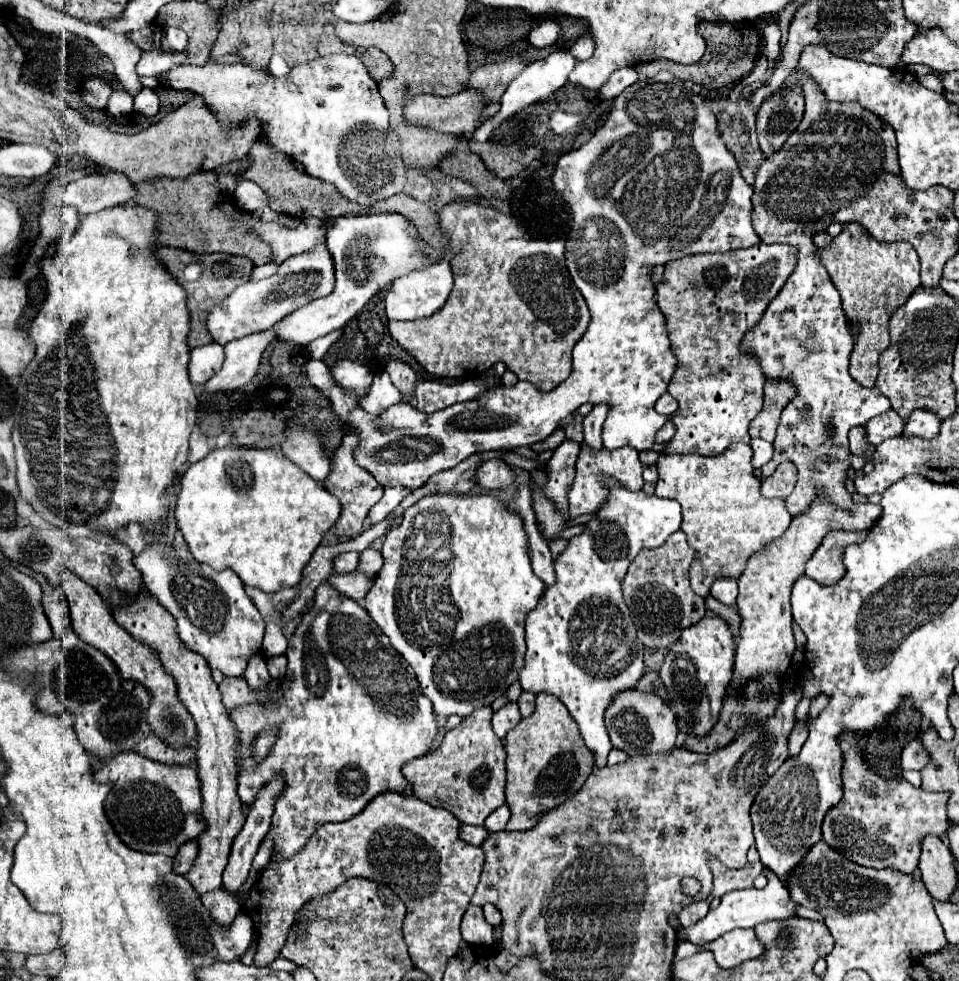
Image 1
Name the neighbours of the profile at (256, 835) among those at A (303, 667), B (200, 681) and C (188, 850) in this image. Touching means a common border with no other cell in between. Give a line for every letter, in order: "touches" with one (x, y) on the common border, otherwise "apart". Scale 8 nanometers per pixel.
A: touches (276, 801)
B: touches (231, 846)
C: apart

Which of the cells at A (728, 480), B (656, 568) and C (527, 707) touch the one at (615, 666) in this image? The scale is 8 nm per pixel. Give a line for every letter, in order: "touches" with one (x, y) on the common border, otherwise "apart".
A: touches (675, 501)
B: touches (625, 576)
C: touches (530, 691)

